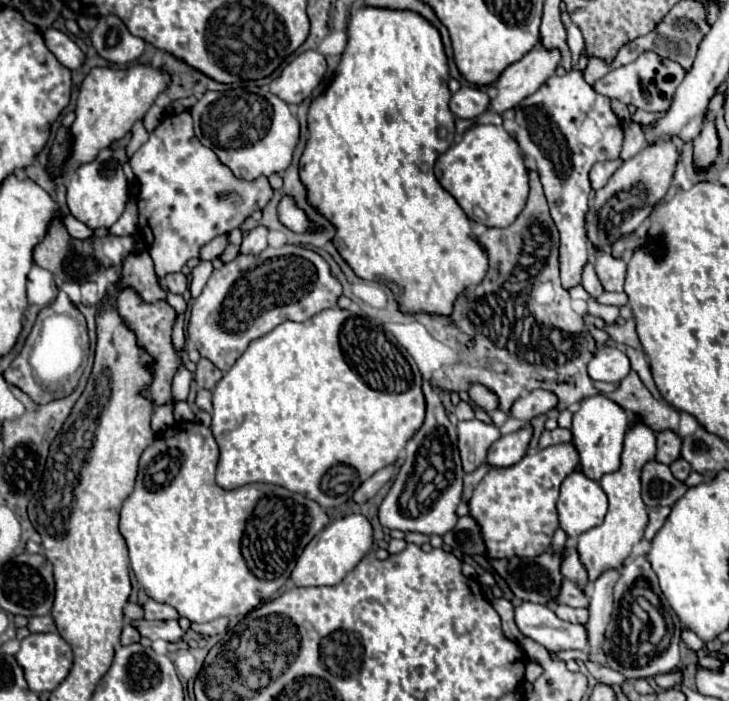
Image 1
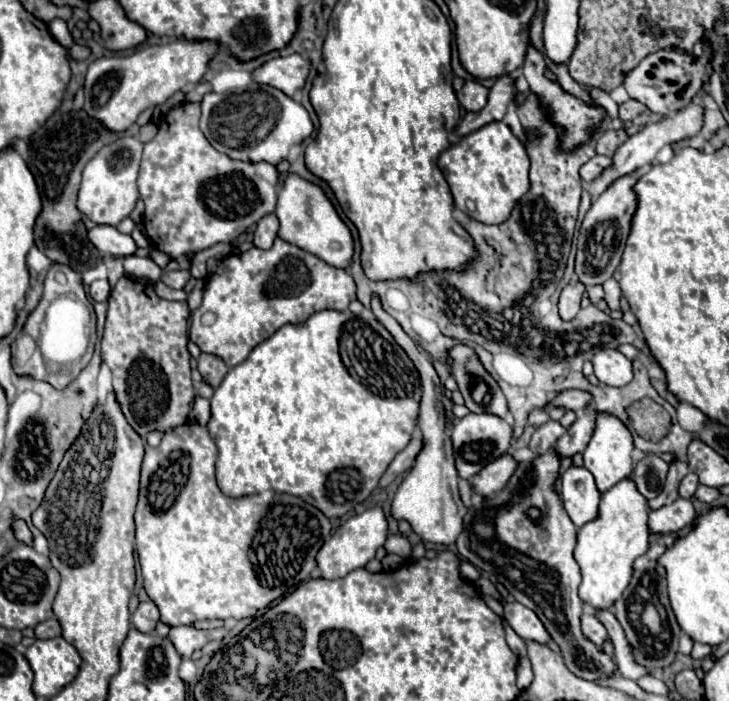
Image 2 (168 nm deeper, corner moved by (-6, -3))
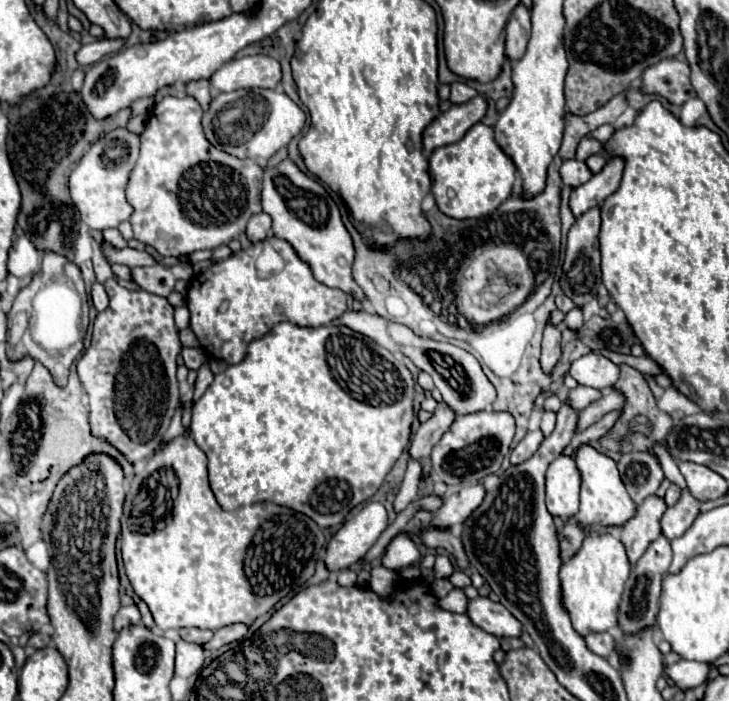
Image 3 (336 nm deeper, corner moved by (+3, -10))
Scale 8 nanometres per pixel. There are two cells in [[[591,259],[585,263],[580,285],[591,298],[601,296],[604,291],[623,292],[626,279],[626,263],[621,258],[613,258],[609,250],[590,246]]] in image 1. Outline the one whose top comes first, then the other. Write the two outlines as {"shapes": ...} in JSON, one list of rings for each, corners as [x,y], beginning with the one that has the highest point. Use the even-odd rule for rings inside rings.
{"shapes":[[[[592,245],[590,256],[604,291],[623,292],[626,279],[625,261],[621,258],[613,258],[609,250]]],[[[591,259],[585,263],[580,285],[583,285],[585,291],[589,293],[591,298],[599,297],[604,292],[603,285],[601,285],[601,281],[599,281],[599,276],[597,276],[597,272],[595,272],[595,265]]]]}

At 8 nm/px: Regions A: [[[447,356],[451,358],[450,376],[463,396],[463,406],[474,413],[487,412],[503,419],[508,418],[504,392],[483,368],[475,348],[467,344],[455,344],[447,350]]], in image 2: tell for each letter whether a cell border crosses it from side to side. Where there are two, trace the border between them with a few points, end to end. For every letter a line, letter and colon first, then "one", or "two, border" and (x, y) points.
A: one

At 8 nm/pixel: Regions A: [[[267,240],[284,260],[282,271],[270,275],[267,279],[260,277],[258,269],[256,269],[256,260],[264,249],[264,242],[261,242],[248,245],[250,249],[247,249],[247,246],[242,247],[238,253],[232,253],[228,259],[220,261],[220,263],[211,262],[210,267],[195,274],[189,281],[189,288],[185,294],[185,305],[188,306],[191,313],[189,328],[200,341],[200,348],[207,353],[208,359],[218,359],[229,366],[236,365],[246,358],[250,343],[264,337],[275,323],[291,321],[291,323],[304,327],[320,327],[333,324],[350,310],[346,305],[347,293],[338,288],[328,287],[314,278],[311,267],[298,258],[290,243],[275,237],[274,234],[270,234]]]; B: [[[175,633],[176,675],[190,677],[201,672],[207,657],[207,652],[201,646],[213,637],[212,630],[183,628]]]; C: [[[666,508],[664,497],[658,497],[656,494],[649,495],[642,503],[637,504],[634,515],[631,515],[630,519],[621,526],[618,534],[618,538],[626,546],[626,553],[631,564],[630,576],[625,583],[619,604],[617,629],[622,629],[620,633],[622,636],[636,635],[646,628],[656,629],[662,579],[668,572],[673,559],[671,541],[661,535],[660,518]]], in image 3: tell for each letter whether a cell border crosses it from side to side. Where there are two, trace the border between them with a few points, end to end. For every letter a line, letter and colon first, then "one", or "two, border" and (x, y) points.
A: one
B: two, border (176, 635), (189, 642), (201, 645)
C: two, border (660, 536), (645, 549), (632, 566)

